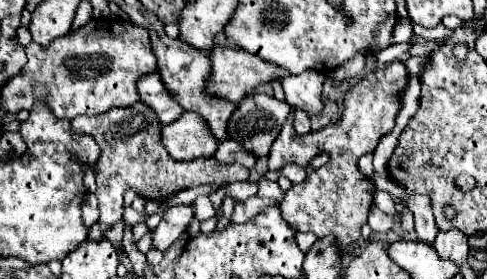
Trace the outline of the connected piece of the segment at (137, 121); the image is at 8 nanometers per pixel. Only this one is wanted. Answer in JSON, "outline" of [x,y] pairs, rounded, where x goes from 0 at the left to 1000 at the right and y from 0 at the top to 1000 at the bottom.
{"outline":[[[275,369],[267,384],[234,384],[201,419],[160,419],[148,434],[152,470],[185,477],[201,527],[205,570],[197,584],[197,713],[205,742],[205,785],[185,821],[189,864],[209,864],[214,828],[242,792],[251,792],[251,699],[263,677],[275,677],[283,699],[308,720],[341,720],[361,685],[407,670],[407,663],[439,663],[460,670],[480,649],[509,649],[513,606],[497,599],[493,584],[456,591],[439,563],[407,570],[407,577],[361,577],[345,556],[341,527],[329,505],[329,441],[316,398],[296,369]]]}

